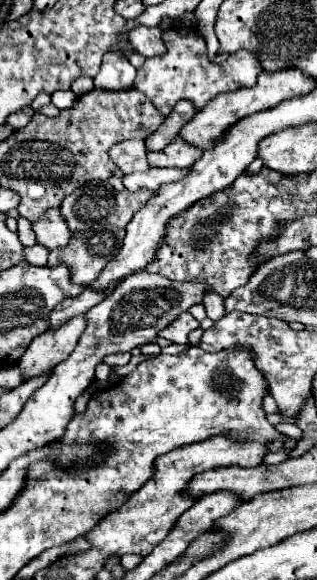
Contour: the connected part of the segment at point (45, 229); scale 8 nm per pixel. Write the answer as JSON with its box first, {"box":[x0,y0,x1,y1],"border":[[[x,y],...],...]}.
{"box":[33,208,71,250],"border":[[[57,208],[47,210],[47,212],[33,224],[33,230],[35,230],[35,234],[37,234],[37,244],[45,246],[47,250],[67,246],[67,242],[69,242],[69,238],[71,238],[69,226],[67,226],[67,222],[61,218],[61,214],[59,214]]]}

